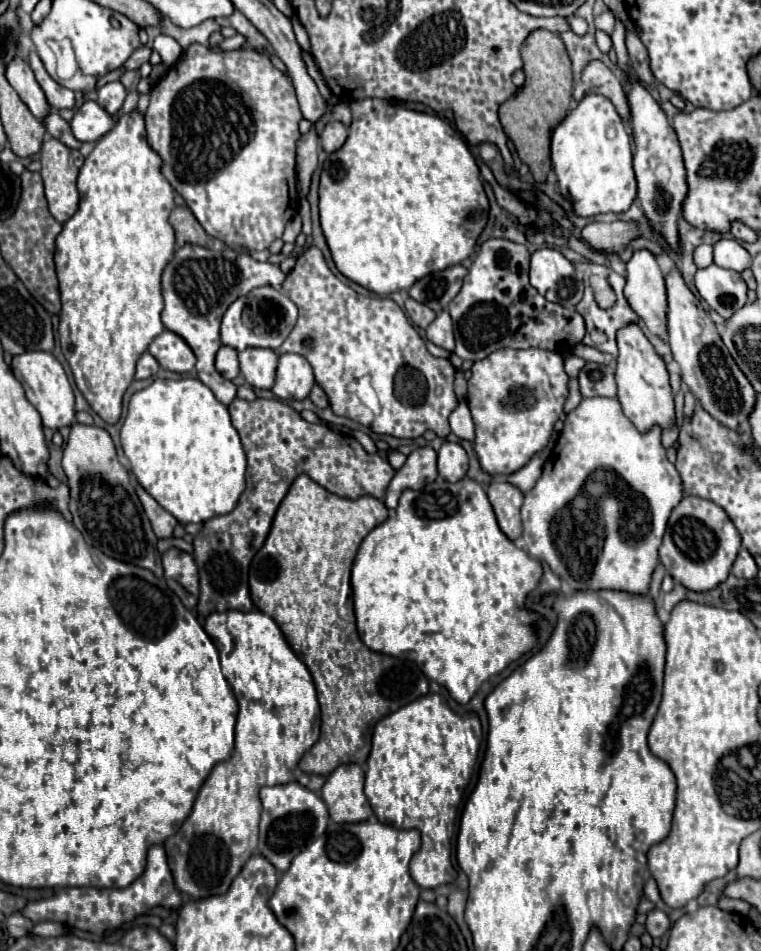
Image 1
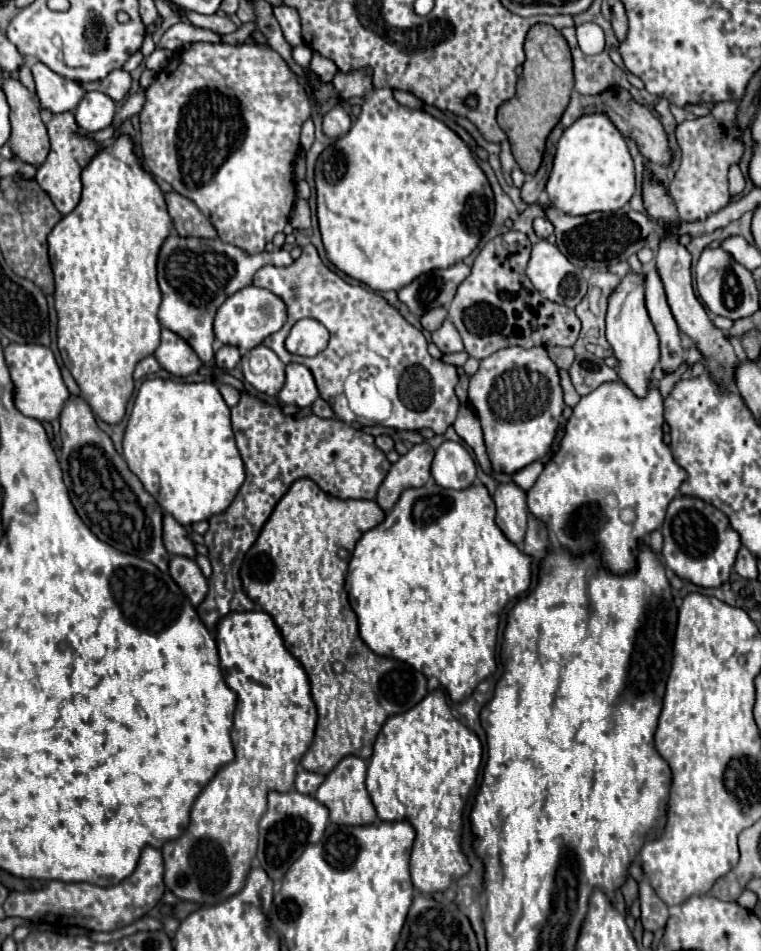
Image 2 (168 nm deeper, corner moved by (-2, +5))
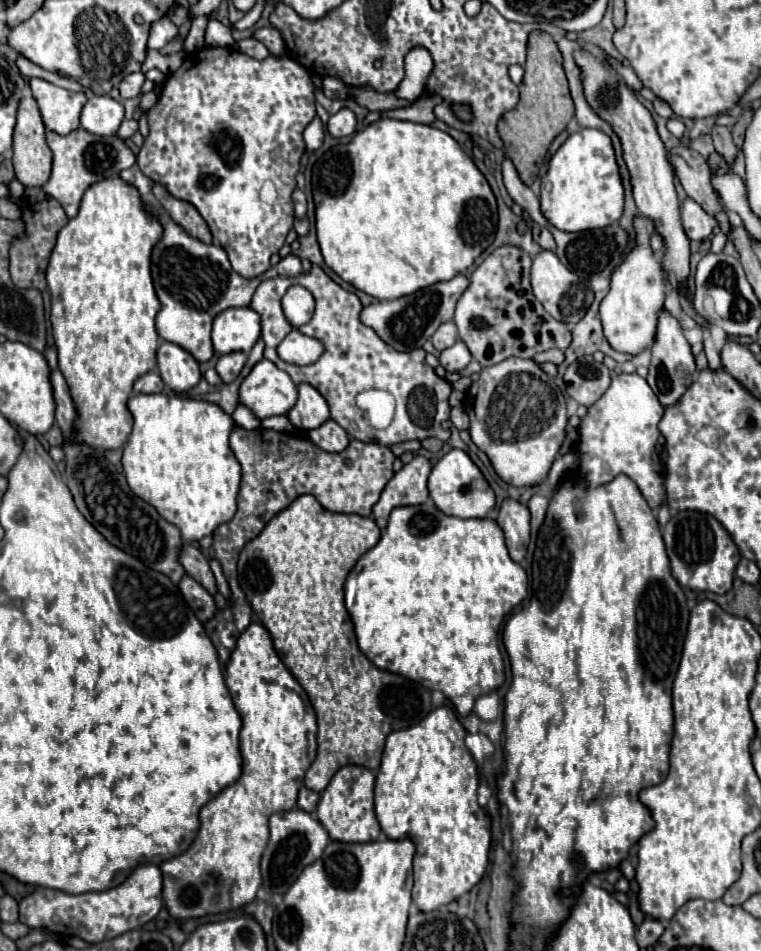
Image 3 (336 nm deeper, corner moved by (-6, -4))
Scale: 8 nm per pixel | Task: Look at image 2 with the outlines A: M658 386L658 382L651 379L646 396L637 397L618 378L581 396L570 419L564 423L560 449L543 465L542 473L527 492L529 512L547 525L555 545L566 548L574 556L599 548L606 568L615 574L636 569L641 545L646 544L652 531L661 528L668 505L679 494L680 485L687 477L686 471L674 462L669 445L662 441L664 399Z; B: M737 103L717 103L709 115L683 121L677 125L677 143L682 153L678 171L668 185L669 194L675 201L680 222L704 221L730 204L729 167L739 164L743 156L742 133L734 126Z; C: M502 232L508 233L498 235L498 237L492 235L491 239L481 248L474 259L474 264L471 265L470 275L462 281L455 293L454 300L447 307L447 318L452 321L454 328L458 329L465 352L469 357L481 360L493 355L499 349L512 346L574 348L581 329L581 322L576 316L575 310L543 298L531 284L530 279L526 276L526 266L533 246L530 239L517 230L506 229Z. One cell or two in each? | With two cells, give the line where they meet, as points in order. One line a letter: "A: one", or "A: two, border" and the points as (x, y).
A: one
B: one
C: one

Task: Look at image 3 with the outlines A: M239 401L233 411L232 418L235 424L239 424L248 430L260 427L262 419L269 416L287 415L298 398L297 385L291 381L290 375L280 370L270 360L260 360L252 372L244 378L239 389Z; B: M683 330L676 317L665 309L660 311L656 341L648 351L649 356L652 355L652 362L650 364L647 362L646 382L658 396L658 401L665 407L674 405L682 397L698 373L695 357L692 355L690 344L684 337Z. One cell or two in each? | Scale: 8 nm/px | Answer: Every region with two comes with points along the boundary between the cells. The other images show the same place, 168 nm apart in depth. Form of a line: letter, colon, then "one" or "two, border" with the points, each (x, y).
A: two, border (239, 400), (250, 410), (261, 420)
B: one

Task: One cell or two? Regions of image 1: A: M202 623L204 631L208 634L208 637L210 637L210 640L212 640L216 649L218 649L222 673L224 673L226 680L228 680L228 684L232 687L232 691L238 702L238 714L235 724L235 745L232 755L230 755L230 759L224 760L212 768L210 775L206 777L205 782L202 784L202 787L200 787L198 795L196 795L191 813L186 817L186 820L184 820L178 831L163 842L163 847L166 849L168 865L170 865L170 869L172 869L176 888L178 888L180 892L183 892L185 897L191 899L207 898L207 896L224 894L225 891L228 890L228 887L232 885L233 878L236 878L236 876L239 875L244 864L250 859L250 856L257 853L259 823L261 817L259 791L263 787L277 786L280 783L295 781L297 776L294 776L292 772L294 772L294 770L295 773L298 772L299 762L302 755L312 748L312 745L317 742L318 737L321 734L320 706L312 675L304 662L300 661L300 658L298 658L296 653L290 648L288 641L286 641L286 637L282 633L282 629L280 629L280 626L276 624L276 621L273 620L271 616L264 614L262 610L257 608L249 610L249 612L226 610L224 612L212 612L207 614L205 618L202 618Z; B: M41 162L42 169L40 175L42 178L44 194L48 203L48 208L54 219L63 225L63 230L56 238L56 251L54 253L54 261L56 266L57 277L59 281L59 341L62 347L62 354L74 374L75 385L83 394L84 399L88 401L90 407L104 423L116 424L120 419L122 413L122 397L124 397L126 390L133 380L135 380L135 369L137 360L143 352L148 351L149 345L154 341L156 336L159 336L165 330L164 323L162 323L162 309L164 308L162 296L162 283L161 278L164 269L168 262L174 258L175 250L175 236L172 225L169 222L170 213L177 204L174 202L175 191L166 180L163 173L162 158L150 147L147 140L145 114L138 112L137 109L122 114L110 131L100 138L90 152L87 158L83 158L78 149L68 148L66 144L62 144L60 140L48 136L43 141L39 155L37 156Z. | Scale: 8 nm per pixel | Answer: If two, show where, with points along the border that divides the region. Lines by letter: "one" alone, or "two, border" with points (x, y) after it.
A: one
B: two, border (85, 158), (76, 179), (76, 187), (79, 194), (77, 208), (62, 224)

